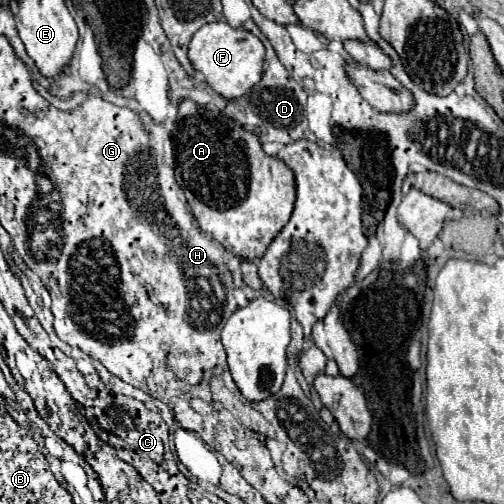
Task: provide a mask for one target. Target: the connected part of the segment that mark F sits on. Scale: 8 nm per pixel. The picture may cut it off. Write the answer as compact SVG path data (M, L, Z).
M214 21L202 25L192 41L188 57L196 71L206 77L206 83L226 99L236 99L250 91L262 77L264 67L264 45L262 41L242 27L230 27L226 21Z

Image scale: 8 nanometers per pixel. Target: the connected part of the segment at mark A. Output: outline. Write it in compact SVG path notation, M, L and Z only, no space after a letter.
M186 99L180 103L174 135L174 153L176 153L176 175L186 191L186 199L192 207L192 213L200 225L200 231L212 233L212 237L222 243L228 251L244 257L258 259L272 243L272 235L288 223L294 201L296 201L296 181L290 167L276 157L264 153L258 137L246 131L236 121L216 115L204 107L198 107L194 101Z

